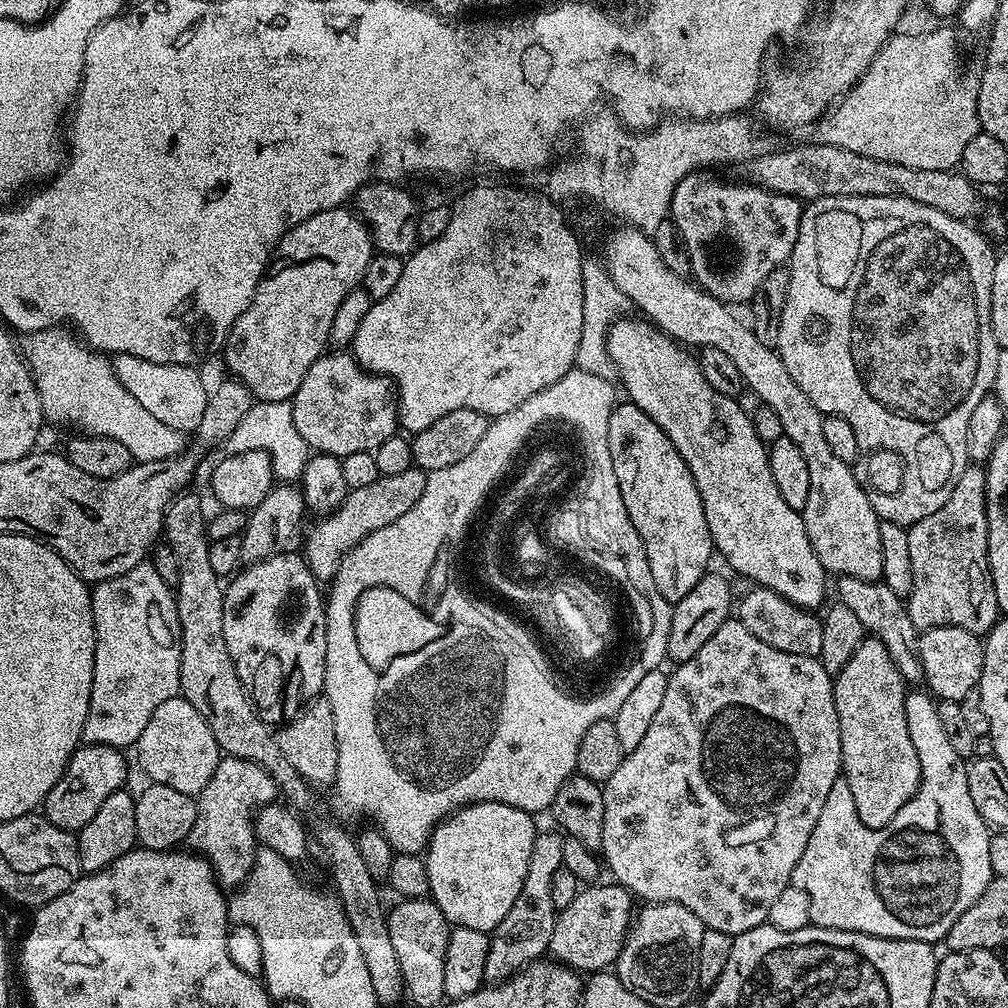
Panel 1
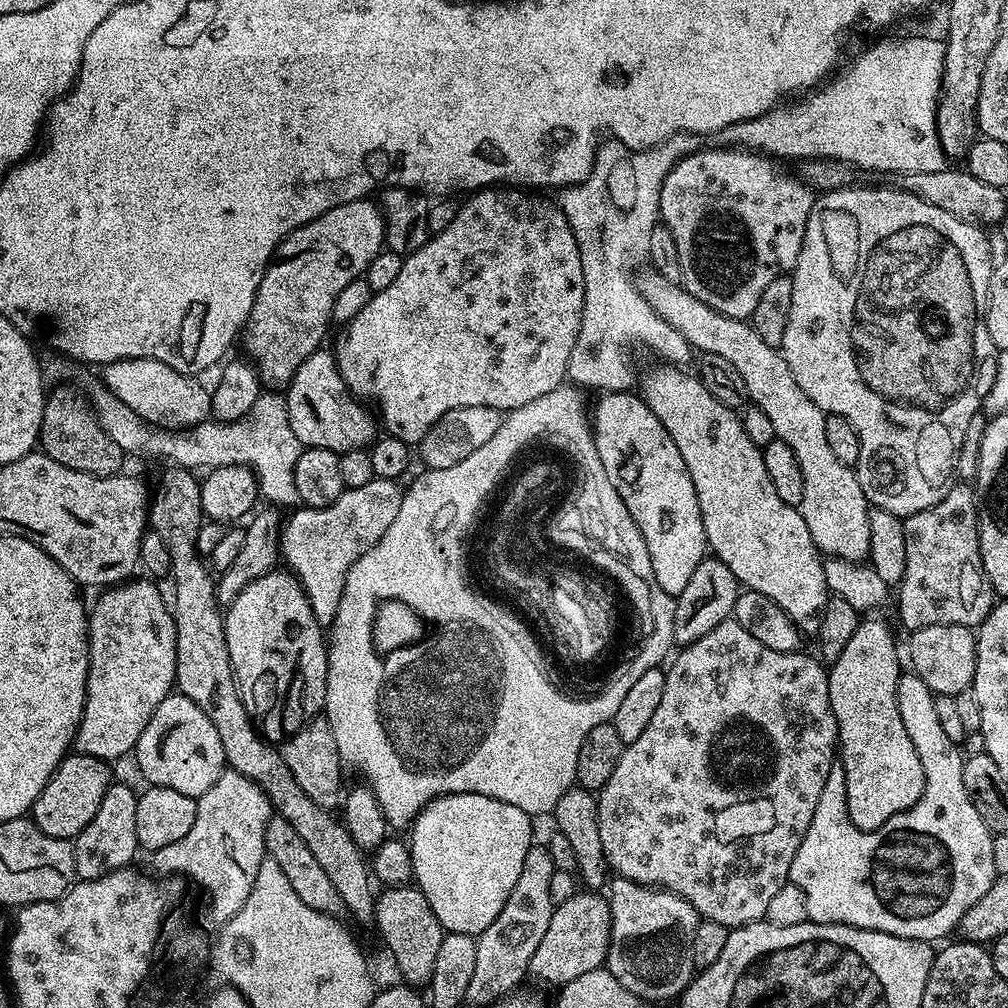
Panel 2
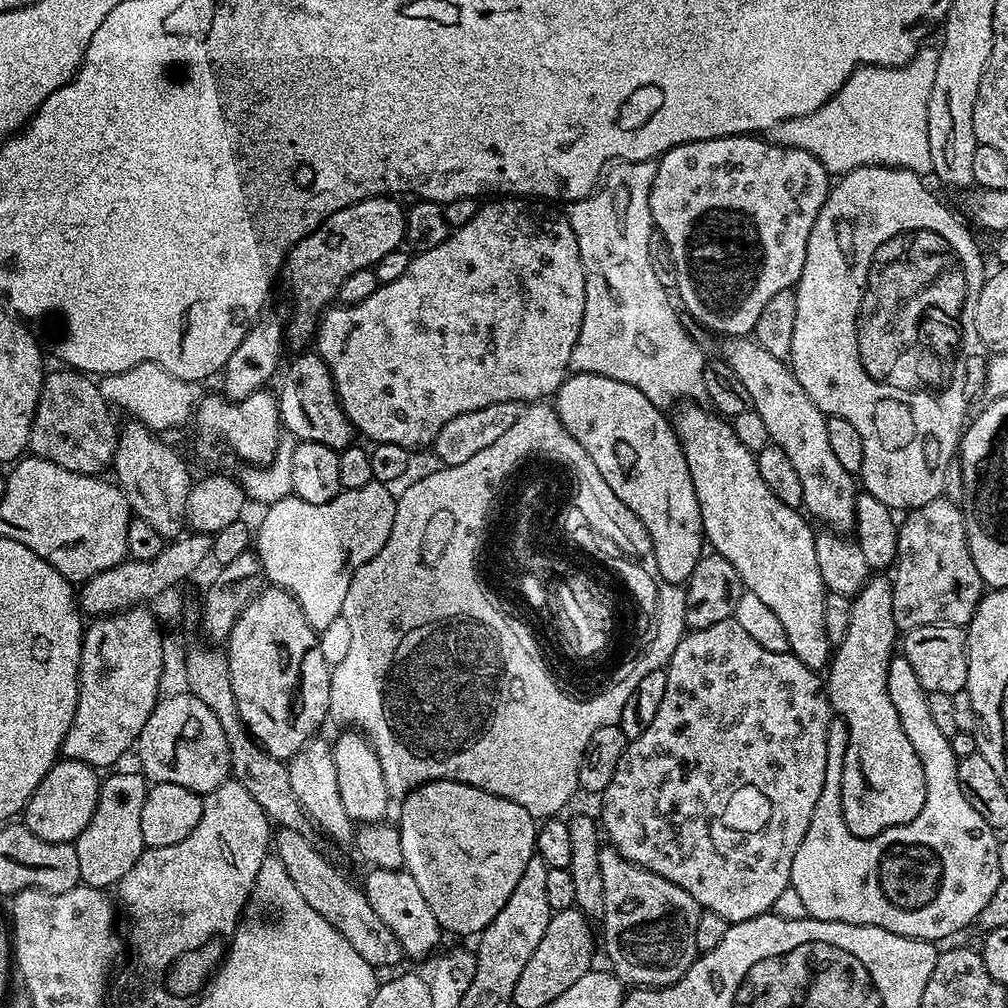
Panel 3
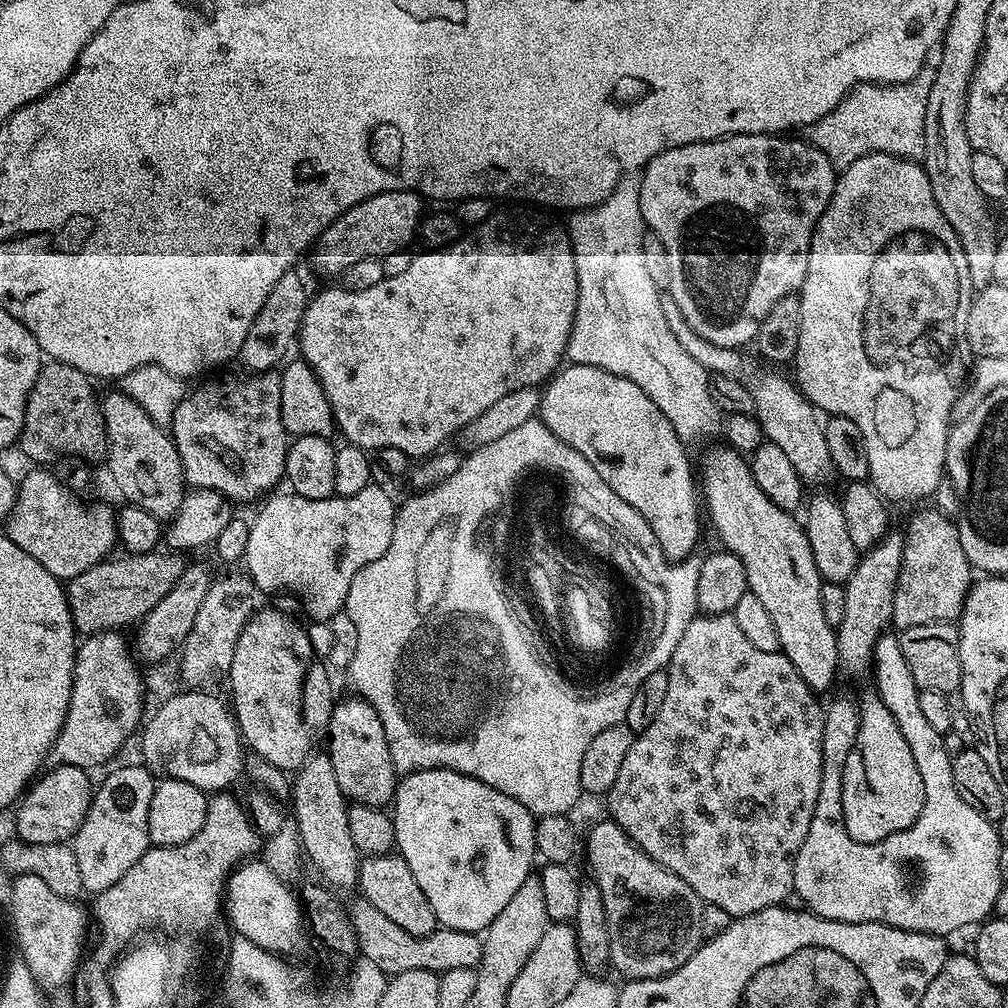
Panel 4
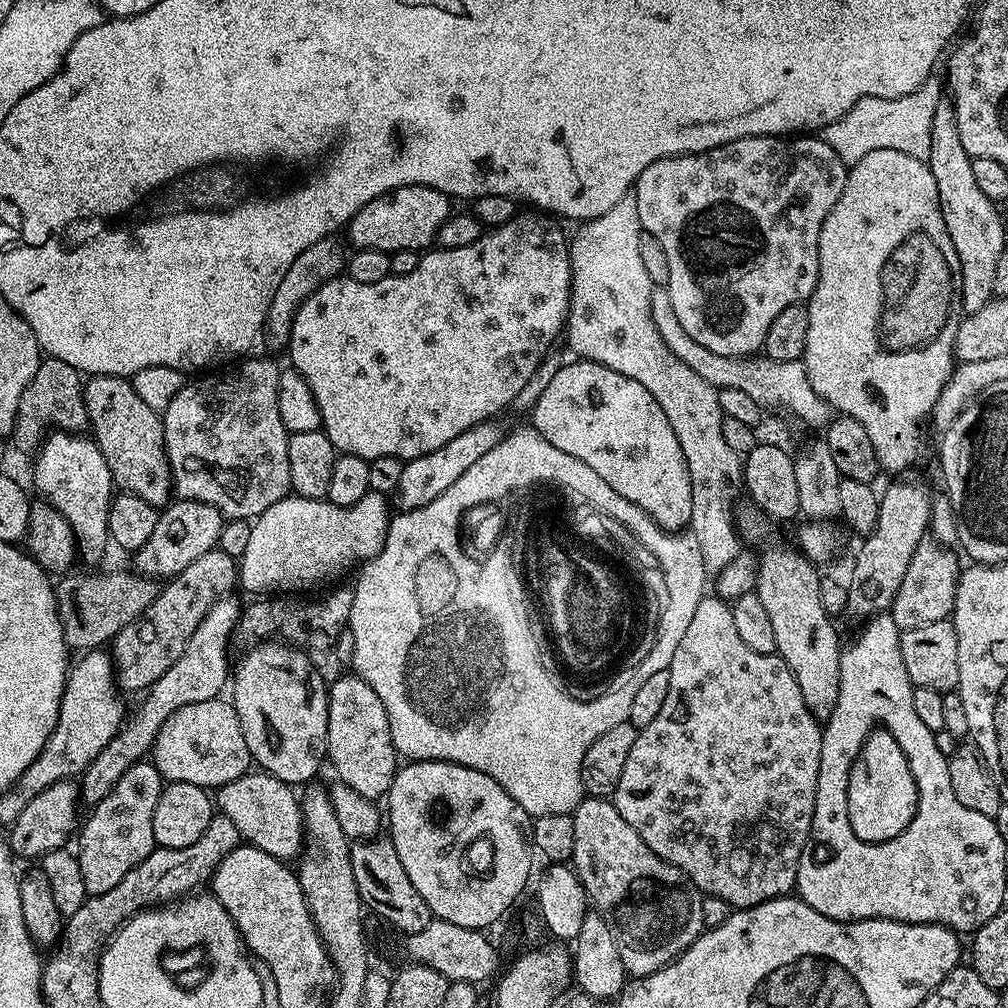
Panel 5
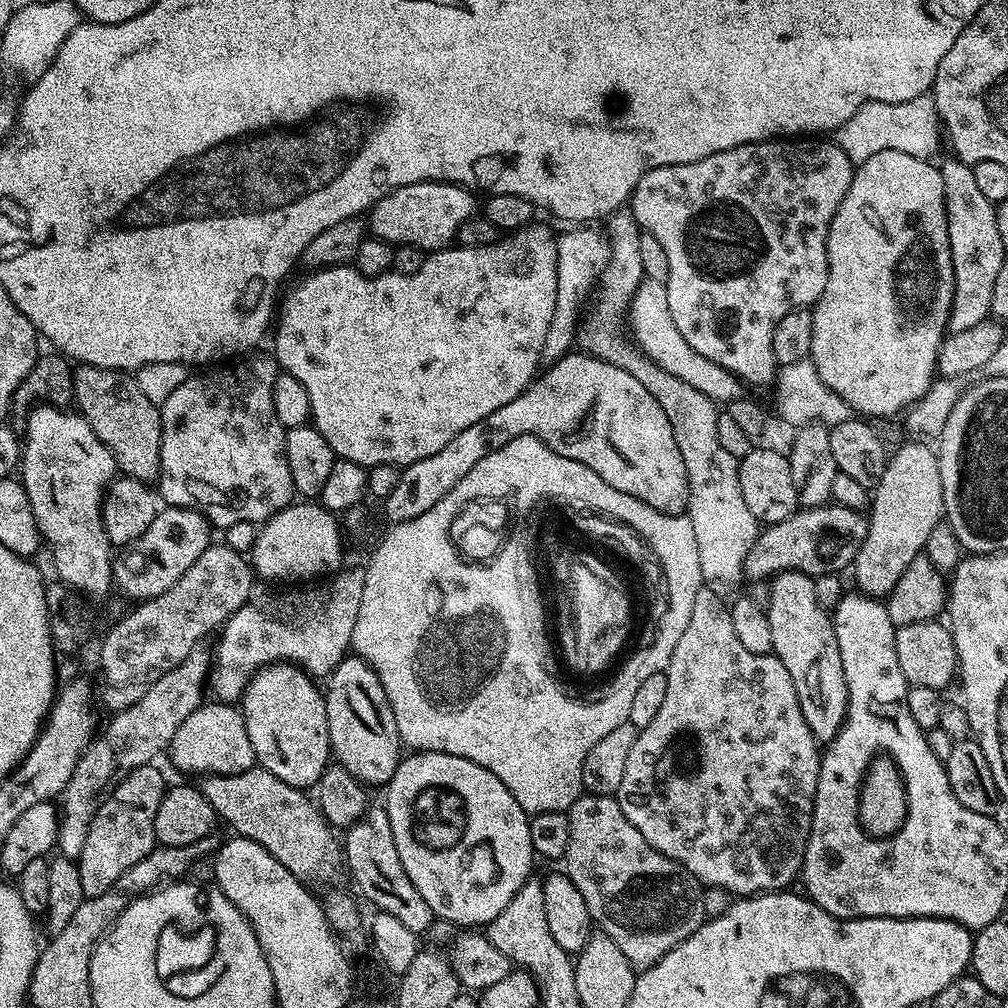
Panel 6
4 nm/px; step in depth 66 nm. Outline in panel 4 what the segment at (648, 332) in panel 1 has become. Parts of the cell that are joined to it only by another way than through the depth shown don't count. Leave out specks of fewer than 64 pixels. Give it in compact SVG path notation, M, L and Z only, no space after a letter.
M729 446L712 449L704 458L704 466L699 467L699 479L702 481L702 504L706 516L712 519L712 528L727 551L733 552L746 566L746 582L748 590L766 606L766 614L774 622L774 630L778 630L780 651L790 662L794 662L794 670L802 674L802 680L812 691L823 694L838 677L838 646L836 630L826 622L826 614L822 614L822 598L820 597L820 571L814 562L814 550L810 550L808 536L804 532L803 523L791 512L774 506L762 494L758 482L754 482L752 465L735 449Z

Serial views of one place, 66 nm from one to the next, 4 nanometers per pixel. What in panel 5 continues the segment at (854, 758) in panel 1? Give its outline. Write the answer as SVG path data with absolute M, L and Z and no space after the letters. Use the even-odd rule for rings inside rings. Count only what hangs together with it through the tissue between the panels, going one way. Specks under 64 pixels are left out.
M900 478L897 484L889 486L885 492L879 493L880 509L878 510L878 522L874 530L868 536L859 541L860 549L852 560L852 577L847 577L848 607L849 613L867 618L887 613L892 607L894 598L898 594L898 586L902 586L902 578L906 574L906 566L910 566L910 558L914 558L914 550L921 541L926 538L932 518L932 492L924 489L922 485L915 484L912 480ZM880 726L869 732L854 766L848 783L848 813L850 826L862 842L877 844L890 838L898 838L916 813L918 790L916 779L910 770L910 762L904 753L904 745L897 733Z

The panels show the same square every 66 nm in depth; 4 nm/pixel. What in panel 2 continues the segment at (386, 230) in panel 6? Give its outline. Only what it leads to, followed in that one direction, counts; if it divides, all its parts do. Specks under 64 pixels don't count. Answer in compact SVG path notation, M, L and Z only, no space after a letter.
M368 198L334 206L326 210L326 214L306 222L281 240L275 259L269 264L258 286L254 306L242 333L242 344L244 340L244 348L248 351L247 359L255 364L261 385L268 387L269 384L272 390L287 389L298 366L302 366L302 362L306 362L306 358L310 358L310 354L314 354L325 343L328 324L333 323L334 298L342 294L347 284L361 279L370 262L374 262L376 255L385 251L385 248L384 213Z

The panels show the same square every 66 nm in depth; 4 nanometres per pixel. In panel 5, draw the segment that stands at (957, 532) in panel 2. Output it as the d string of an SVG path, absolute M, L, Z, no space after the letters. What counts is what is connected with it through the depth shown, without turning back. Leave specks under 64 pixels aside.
M925 538L914 550L914 558L910 558L910 566L906 566L902 586L898 586L898 594L890 609L890 614L900 629L913 628L919 624L929 624L951 617L956 587L962 571L962 564L956 561L956 556L952 552L955 551L951 547L931 538Z

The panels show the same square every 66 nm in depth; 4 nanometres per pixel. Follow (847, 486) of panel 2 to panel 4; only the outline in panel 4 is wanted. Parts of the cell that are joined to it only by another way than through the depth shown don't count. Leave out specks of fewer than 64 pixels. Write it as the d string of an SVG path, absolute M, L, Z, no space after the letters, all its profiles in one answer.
M784 376L762 377L754 384L752 397L756 403L754 416L760 421L767 443L782 446L782 451L790 457L801 480L811 482L815 476L824 476L833 471L830 450L826 450L826 434L821 417L789 377L788 380Z

